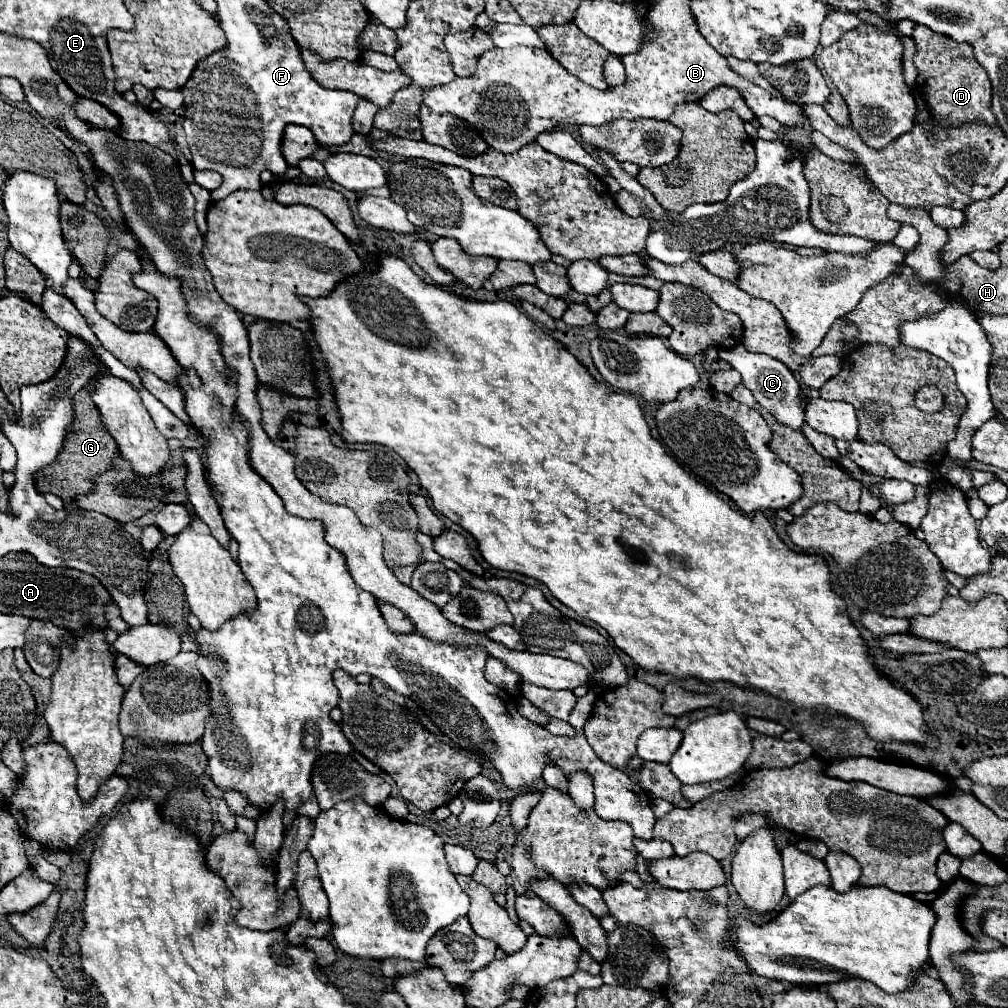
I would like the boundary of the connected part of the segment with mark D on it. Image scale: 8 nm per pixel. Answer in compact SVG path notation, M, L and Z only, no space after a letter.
M916 25L912 31L912 39L916 43L914 65L918 69L916 91L924 97L930 107L934 119L942 125L956 127L964 123L988 123L996 125L996 115L992 113L992 85L990 79L974 59L974 51L970 43L958 43L948 35L934 33L924 25Z

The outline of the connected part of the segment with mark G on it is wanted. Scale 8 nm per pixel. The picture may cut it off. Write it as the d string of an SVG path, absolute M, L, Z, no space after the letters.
M84 387L74 395L74 411L76 411L76 427L72 429L72 435L68 435L60 457L52 461L48 467L38 471L36 483L42 493L54 493L58 495L64 503L72 501L78 495L88 495L94 489L96 477L112 469L112 461L118 455L118 445L114 443L114 437L104 431L104 423L100 421L100 411L92 403L90 397L92 387Z

